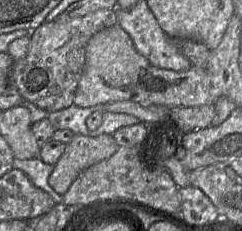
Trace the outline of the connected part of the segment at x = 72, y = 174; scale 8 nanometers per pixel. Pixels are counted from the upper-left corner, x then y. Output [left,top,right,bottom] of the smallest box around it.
[48,135,119,196]

